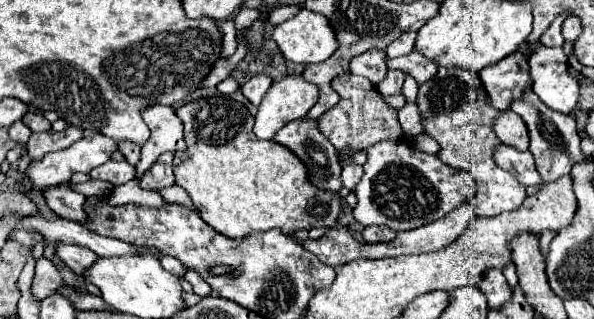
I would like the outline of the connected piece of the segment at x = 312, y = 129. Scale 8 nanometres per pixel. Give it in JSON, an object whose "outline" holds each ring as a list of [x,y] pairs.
{"outline":[[[298,118],[284,126],[274,138],[278,144],[290,148],[298,158],[308,166],[310,180],[316,188],[334,190],[342,188],[340,182],[340,164],[336,148],[322,136],[318,120]]]}

